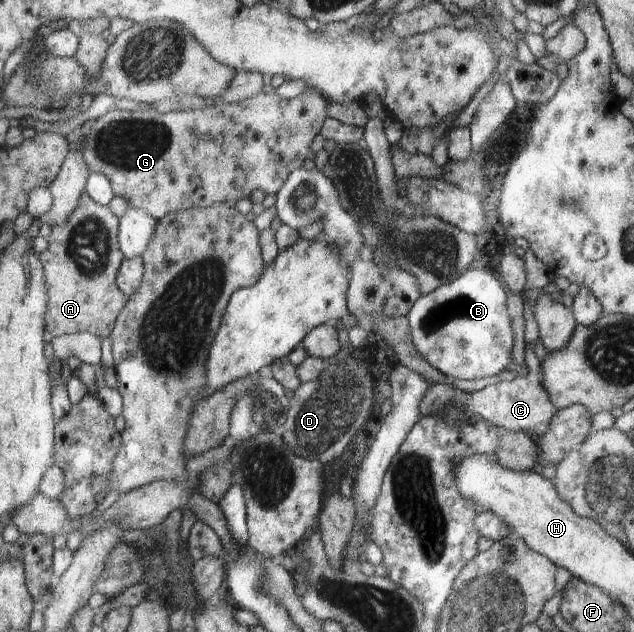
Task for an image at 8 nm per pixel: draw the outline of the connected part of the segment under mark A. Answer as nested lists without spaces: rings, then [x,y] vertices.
[[[87,193],[79,197],[77,208],[61,226],[51,227],[51,234],[46,238],[46,251],[38,254],[44,263],[45,280],[48,287],[48,314],[45,319],[53,337],[73,333],[90,332],[99,340],[111,336],[120,312],[128,301],[116,283],[124,253],[120,251],[118,228],[120,220],[107,205],[97,204]]]

